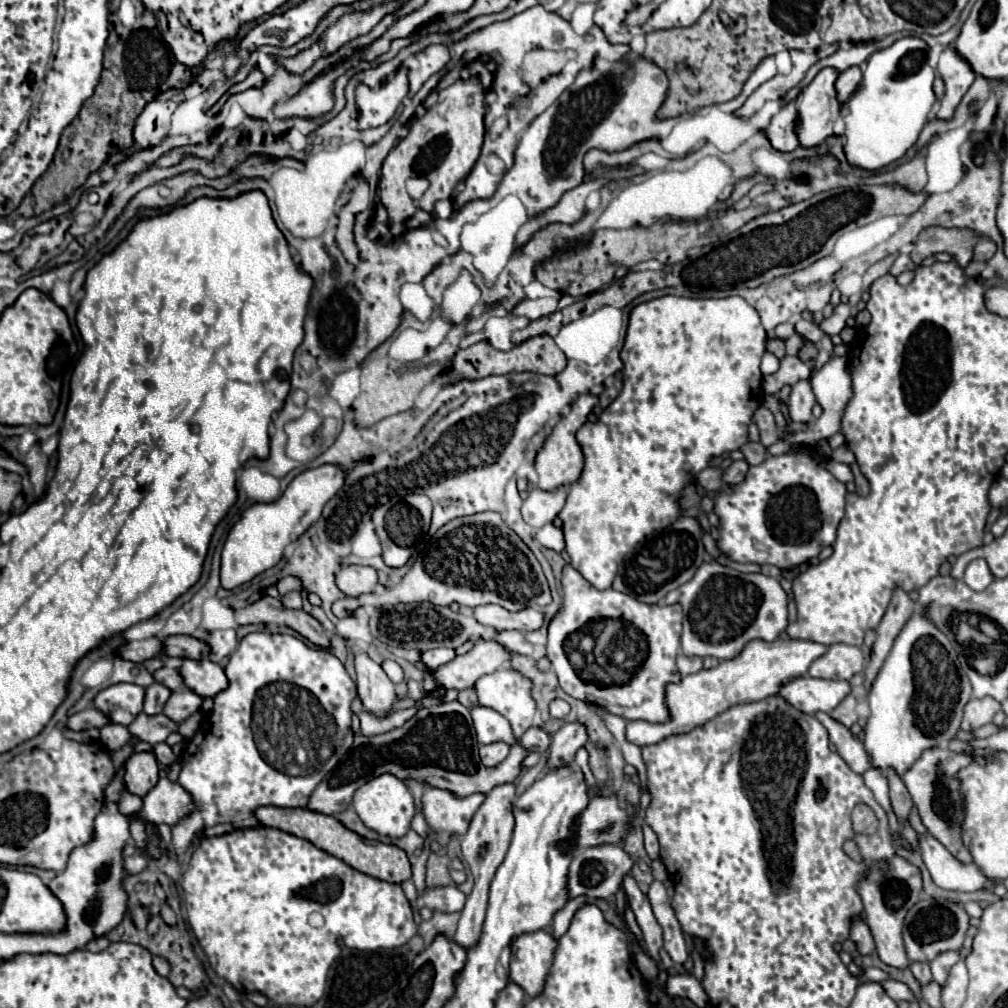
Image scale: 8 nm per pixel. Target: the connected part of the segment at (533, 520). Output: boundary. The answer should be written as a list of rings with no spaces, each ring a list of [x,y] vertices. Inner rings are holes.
[[[564,486],[558,488],[556,492],[544,492],[540,488],[534,488],[534,490],[530,490],[528,498],[522,504],[524,522],[538,530],[556,518],[556,514],[562,510],[564,502],[566,502]]]

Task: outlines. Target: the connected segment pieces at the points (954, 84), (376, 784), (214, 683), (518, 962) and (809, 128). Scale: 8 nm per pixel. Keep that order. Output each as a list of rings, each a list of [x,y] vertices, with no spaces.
[[[948,46],[942,54],[940,54],[940,62],[936,68],[944,80],[946,86],[946,94],[942,98],[940,110],[936,114],[938,120],[952,120],[962,96],[968,92],[968,88],[972,86],[976,74],[972,72],[972,68],[956,54],[956,50],[952,46]]]
[[[390,774],[378,776],[366,782],[362,788],[358,788],[354,794],[352,806],[366,828],[378,832],[380,836],[388,836],[388,838],[402,838],[410,830],[410,822],[416,814],[414,800],[412,800],[408,786]]]
[[[184,660],[180,674],[184,684],[202,698],[214,698],[218,692],[228,688],[224,670],[212,660]]]
[[[546,930],[522,934],[512,946],[510,982],[520,986],[526,996],[538,996],[552,966],[556,940]]]
[[[834,68],[820,70],[818,76],[796,98],[796,136],[802,148],[818,146],[832,136],[832,126],[840,116],[840,102],[836,100],[834,90],[836,76],[838,72]]]

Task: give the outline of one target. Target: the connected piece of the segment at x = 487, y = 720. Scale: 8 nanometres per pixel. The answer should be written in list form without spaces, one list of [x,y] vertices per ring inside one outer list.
[[[474,706],[472,708],[472,720],[474,720],[474,728],[476,728],[476,736],[478,736],[480,744],[504,742],[504,744],[512,746],[518,742],[512,734],[508,720],[504,720],[504,716],[500,716],[492,708]]]

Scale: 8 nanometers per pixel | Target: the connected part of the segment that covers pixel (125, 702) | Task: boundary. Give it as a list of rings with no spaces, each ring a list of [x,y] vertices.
[[[114,684],[94,698],[94,706],[102,710],[114,724],[132,724],[132,720],[142,712],[144,688],[136,684]]]

